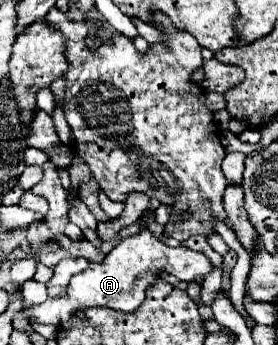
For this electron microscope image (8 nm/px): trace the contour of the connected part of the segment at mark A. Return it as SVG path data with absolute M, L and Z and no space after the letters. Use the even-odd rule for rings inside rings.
M147 210L143 212L139 224L139 232L127 238L121 238L119 244L105 256L103 262L89 262L87 270L75 274L65 290L63 296L47 298L43 304L37 306L23 306L19 312L25 316L29 324L53 324L59 326L65 320L69 320L75 312L81 312L91 306L107 306L121 312L135 312L143 298L145 290L153 286L157 280L163 278L163 274L175 276L177 280L193 282L197 276L205 276L211 272L211 262L203 252L189 250L185 246L171 248L163 244L147 226L145 222L155 222L155 212Z

